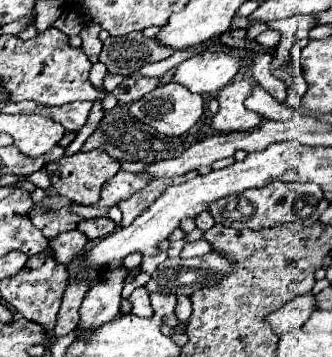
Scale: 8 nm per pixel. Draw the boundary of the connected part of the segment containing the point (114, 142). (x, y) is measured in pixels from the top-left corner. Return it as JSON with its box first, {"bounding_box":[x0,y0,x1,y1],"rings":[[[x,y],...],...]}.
{"bounding_box":[81,107,187,163],"rings":[[[117,107],[109,113],[105,113],[103,121],[95,129],[95,133],[83,143],[81,149],[91,151],[91,149],[103,149],[107,155],[111,155],[117,161],[139,161],[139,163],[153,163],[159,159],[169,159],[177,157],[177,153],[183,153],[187,143],[181,137],[165,137],[155,133],[155,129],[149,129],[149,125],[137,121],[131,117],[129,111]]]}

